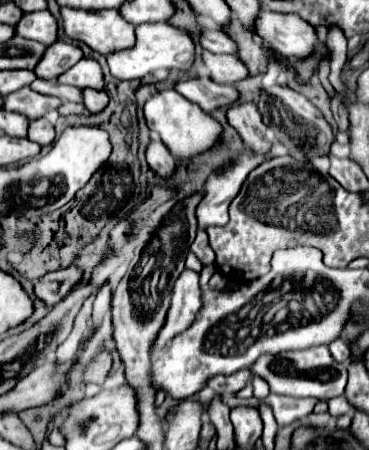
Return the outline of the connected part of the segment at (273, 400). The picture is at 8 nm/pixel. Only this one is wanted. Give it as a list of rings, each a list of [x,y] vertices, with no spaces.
[[[268,395],[266,403],[272,407],[274,411],[274,417],[278,421],[278,427],[286,427],[294,421],[300,421],[300,419],[306,419],[314,405],[316,405],[316,399],[296,399],[296,397],[286,397],[286,395]]]

